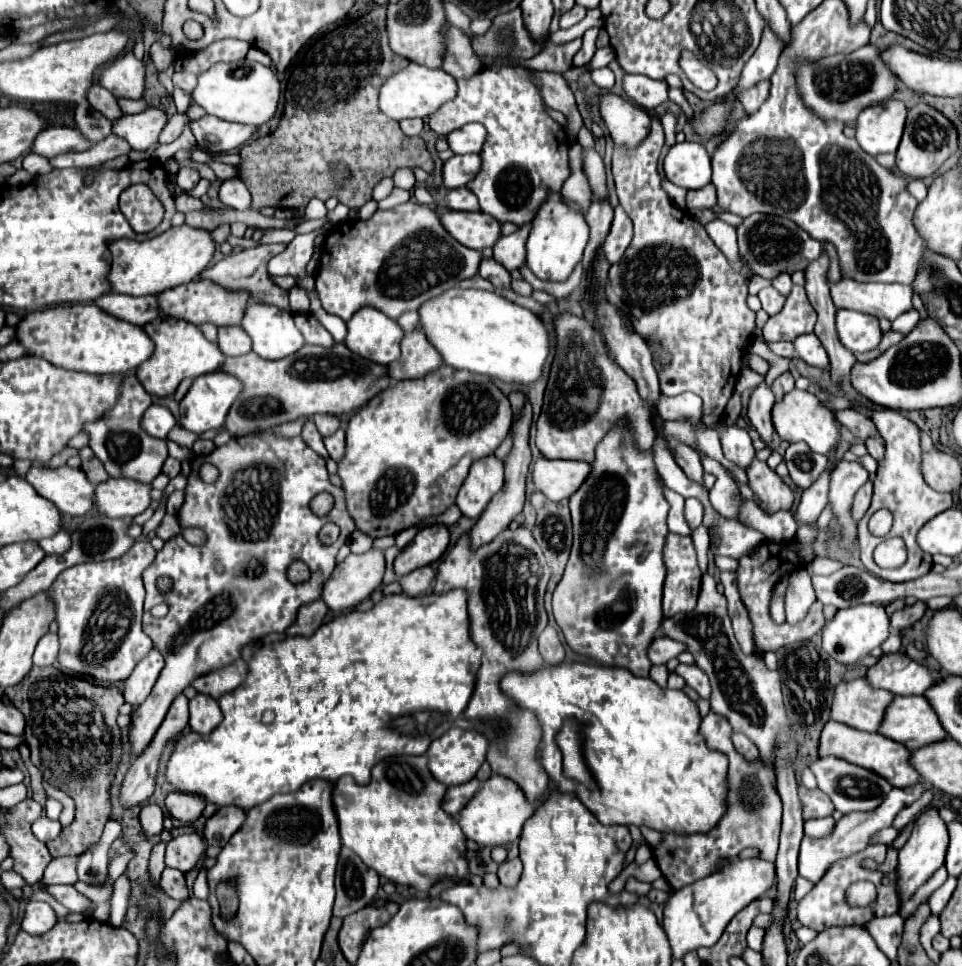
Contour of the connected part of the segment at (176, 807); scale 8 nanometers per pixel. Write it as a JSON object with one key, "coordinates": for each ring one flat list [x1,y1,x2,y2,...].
{"coordinates":[[169,792,167,800,165,800,165,806,167,806,167,812,181,820,183,824,191,824,195,822,203,808,205,808,207,800,203,796,189,796,187,792]]}

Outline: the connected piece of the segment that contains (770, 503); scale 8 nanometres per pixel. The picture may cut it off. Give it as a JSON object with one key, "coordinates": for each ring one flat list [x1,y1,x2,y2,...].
{"coordinates":[[753,460,747,470,749,488,759,500,759,506,765,514,775,514,779,510,791,510,795,502,793,490,769,468,765,462]]}

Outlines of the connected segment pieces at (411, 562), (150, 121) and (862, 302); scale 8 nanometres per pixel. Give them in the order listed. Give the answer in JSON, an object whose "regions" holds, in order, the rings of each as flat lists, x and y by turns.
{"regions":[[[441,524,421,528,413,542,405,546,393,562,395,576,405,576,421,566,437,562,449,546,449,530]],[[151,108,141,114,123,116,113,122,113,134,125,138,133,150,149,150,157,144,161,128,165,128,169,116,161,108]],[[841,278,839,282,829,282,829,290,835,308,859,310,875,318,895,320,913,306,913,290,903,284,863,284]]]}

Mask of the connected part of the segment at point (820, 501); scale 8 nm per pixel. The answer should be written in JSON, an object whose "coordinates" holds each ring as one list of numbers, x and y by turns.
{"coordinates":[[833,448,833,452,829,452,827,456,827,470,825,474,821,474,815,484,811,484,807,490,803,490,803,496,801,496,801,502,797,506,797,520,801,524,809,524,809,522,815,522,821,514,821,510,825,508,827,504,827,494,829,494,829,476,831,476,831,470,835,468,837,464,837,450]]}

